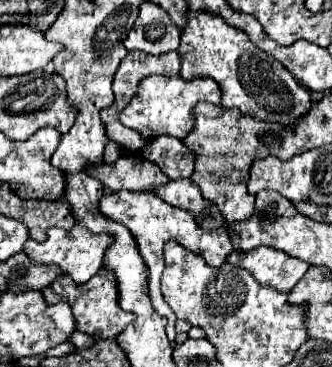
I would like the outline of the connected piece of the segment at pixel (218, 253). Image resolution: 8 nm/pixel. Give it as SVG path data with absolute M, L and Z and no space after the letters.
M119 190L119 192L103 196L101 202L99 202L99 210L101 210L101 214L105 214L105 218L127 226L129 232L133 234L137 246L141 248L141 256L143 256L143 260L145 260L145 264L149 268L149 296L153 300L155 310L159 310L161 316L167 318L166 334L170 342L174 342L177 335L175 330L177 316L165 304L165 300L163 300L163 296L159 292L159 270L163 266L163 246L165 246L167 240L173 238L177 244L185 246L185 250L189 250L193 254L201 254L201 258L205 258L205 262L209 262L209 266L221 266L225 262L225 258L231 254L231 250L233 250L233 246L229 242L227 228L201 230L195 224L195 216L193 214L189 214L187 210L179 210L175 206L169 206L167 202L157 198L153 192Z

